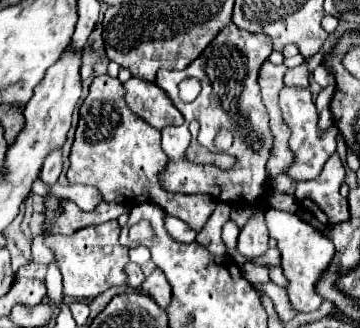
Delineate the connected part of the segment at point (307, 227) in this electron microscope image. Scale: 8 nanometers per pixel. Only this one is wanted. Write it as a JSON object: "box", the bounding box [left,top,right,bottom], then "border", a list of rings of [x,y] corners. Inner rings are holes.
{"box":[267,210,333,312],"border":[[[267,210],[267,226],[269,236],[277,240],[277,248],[281,250],[281,268],[287,278],[287,296],[291,306],[297,312],[313,312],[321,306],[321,298],[315,294],[315,282],[321,278],[323,270],[329,266],[333,258],[333,246],[331,240],[327,240],[325,234],[315,230],[311,224],[301,220],[297,214],[285,212],[285,210]]]}

